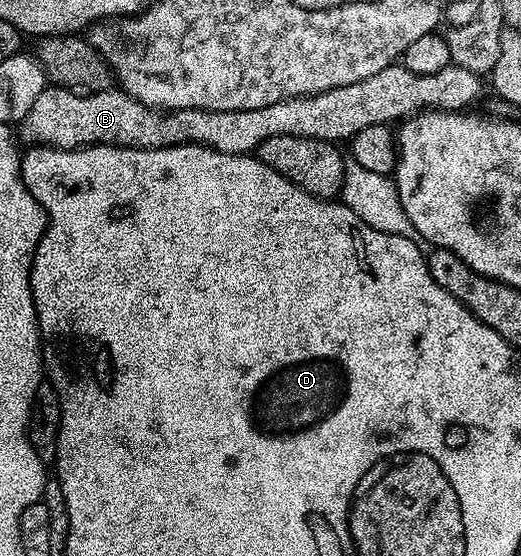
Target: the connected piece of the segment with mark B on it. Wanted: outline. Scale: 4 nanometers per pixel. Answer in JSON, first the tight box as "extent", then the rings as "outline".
{"extent":[21,64,484,154],"outline":[[[450,64],[445,66],[445,70],[437,70],[437,74],[413,74],[409,69],[402,66],[392,66],[381,70],[377,74],[373,74],[373,78],[365,78],[361,82],[353,82],[349,86],[337,86],[333,90],[325,90],[319,92],[315,96],[293,96],[290,100],[282,100],[273,106],[265,106],[257,110],[205,110],[204,108],[176,108],[174,110],[160,110],[158,108],[150,108],[141,102],[137,102],[131,95],[122,90],[108,90],[106,92],[92,92],[90,94],[80,94],[78,91],[70,88],[56,88],[48,86],[43,89],[41,94],[37,94],[37,102],[33,102],[33,106],[21,121],[23,127],[23,136],[31,146],[54,146],[56,148],[77,148],[89,144],[118,144],[121,148],[168,148],[174,144],[203,144],[206,148],[216,148],[218,152],[225,154],[251,154],[261,146],[261,142],[265,138],[269,138],[273,134],[293,134],[294,136],[304,136],[305,138],[317,138],[318,140],[330,140],[332,142],[350,141],[351,137],[357,135],[361,130],[365,130],[365,126],[373,126],[374,124],[390,125],[391,120],[394,122],[402,121],[404,118],[415,115],[416,112],[424,110],[438,110],[441,112],[462,112],[469,108],[469,104],[475,104],[479,100],[479,95],[483,92],[484,81],[477,74],[473,74],[469,70],[461,70],[461,66]]]}

